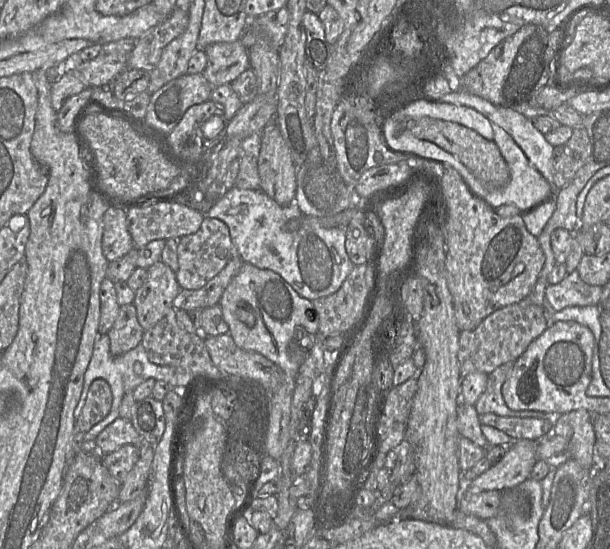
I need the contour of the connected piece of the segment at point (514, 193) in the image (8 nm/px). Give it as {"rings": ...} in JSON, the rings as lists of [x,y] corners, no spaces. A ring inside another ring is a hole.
{"rings":[[[491,122],[491,126],[494,133],[493,141],[508,166],[510,179],[508,184],[502,189],[489,191],[484,188],[488,192],[484,197],[484,201],[493,209],[498,209],[504,205],[513,205],[517,207],[521,213],[524,213],[552,197],[557,190],[530,163],[514,139],[497,124]]]}

